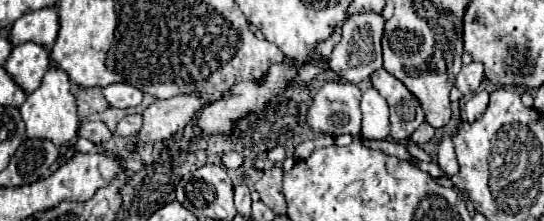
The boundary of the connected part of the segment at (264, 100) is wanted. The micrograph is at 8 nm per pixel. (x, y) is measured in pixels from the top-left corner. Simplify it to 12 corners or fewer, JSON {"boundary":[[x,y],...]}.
{"boundary":[[273,65],[261,83],[237,83],[201,111],[205,133],[231,133],[233,121],[261,111],[289,87],[295,69]]}

